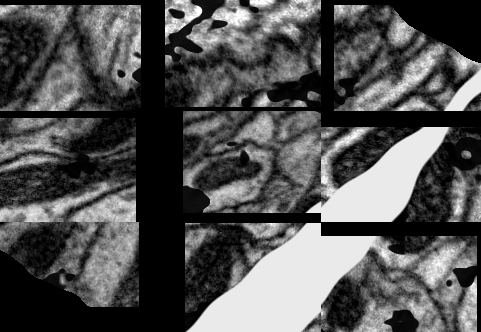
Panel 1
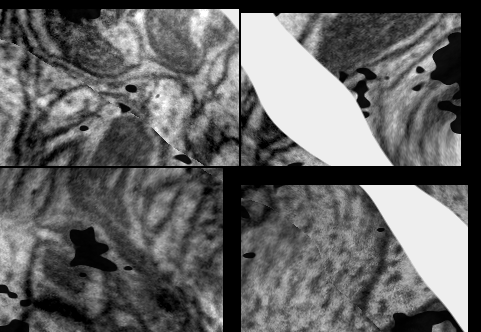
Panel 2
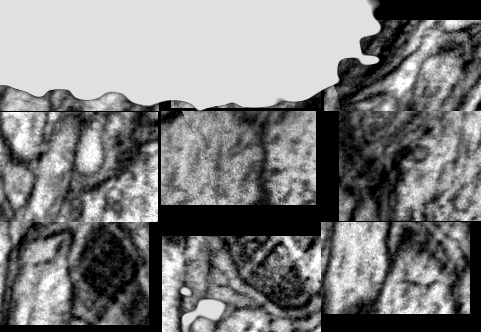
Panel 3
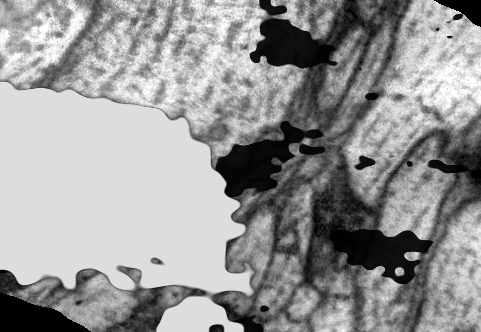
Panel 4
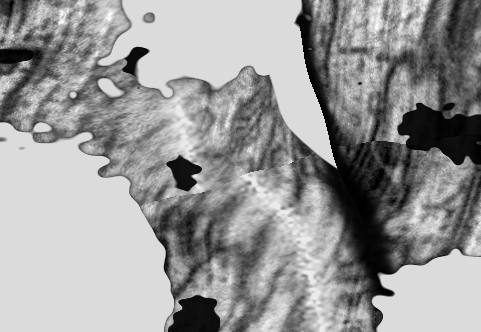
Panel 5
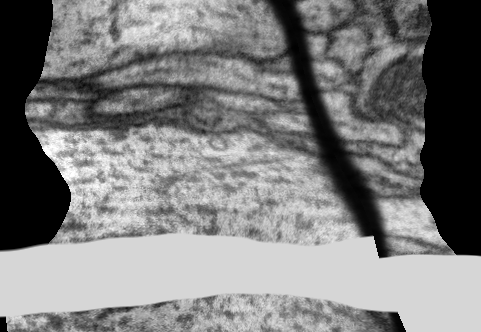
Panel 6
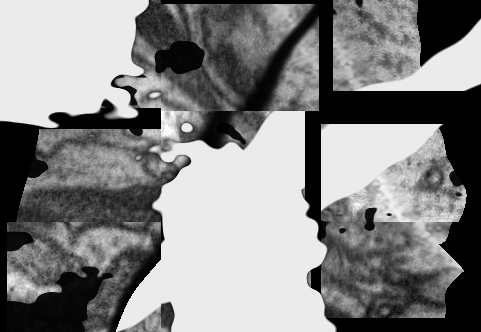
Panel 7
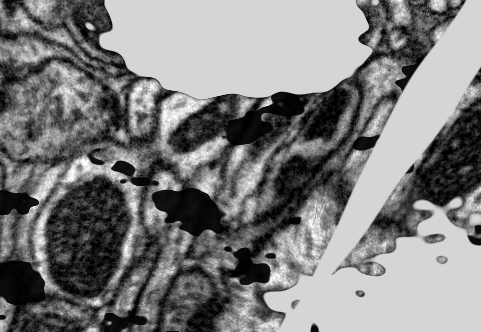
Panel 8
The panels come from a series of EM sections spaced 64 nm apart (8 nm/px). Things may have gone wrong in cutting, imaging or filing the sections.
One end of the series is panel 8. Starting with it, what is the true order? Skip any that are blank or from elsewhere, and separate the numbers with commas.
8, 1, 7, 2, 3, 5, 4, 6

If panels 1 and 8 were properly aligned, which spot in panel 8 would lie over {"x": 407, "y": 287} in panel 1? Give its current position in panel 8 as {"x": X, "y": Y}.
{"x": 62, "y": 160}

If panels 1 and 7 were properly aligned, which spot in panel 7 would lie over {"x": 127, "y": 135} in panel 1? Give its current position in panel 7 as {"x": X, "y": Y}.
{"x": 237, "y": 83}

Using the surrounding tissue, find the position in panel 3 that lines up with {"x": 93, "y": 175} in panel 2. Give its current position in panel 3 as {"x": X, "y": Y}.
{"x": 103, "y": 270}

